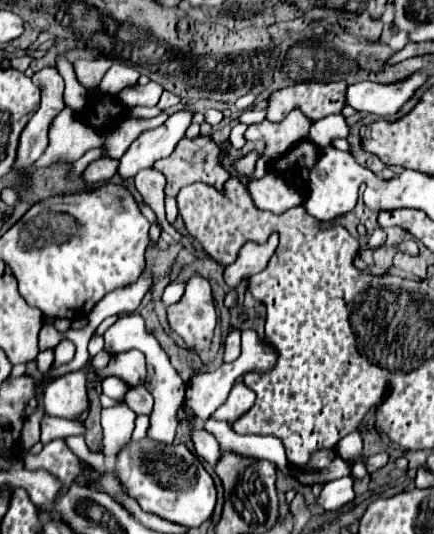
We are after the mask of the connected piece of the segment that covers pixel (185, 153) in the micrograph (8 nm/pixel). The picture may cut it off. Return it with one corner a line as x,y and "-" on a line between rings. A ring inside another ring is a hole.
211,137
181,139
179,145
175,147
175,151
169,157
159,159
153,165
157,171
161,171
167,177
167,187
165,187
167,197
175,197
185,185
191,185
191,183
197,183
197,181
203,181
203,183
223,191
225,181
229,179
229,171
219,163
219,153
221,153
221,149
219,149
217,143
213,143

